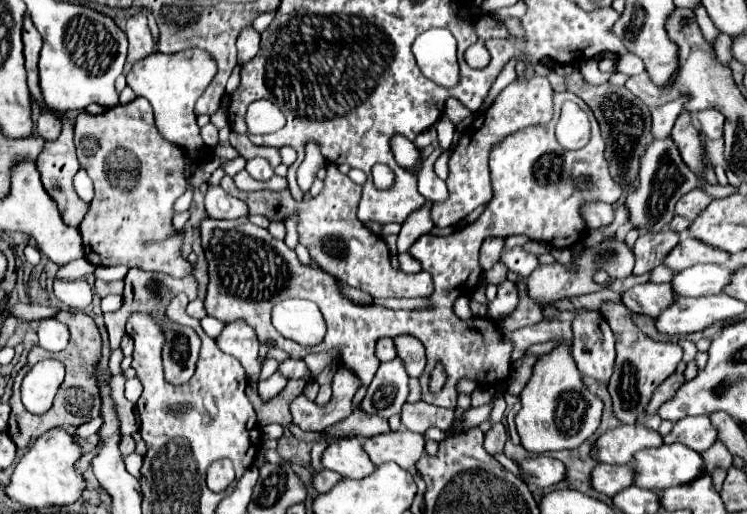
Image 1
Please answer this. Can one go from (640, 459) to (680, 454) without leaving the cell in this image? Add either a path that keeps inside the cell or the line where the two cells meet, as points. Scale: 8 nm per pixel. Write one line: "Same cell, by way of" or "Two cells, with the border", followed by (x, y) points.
Same cell, by way of (678, 462)

